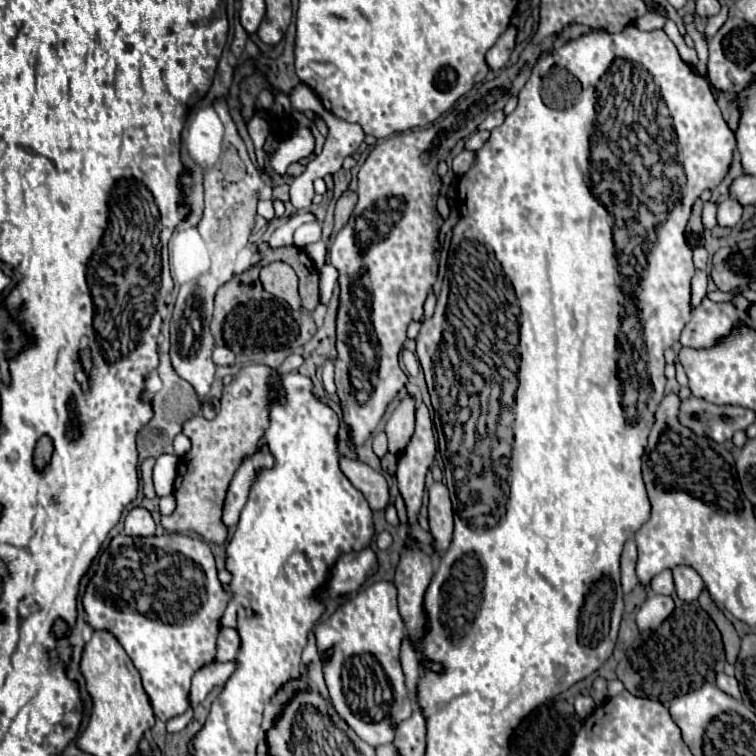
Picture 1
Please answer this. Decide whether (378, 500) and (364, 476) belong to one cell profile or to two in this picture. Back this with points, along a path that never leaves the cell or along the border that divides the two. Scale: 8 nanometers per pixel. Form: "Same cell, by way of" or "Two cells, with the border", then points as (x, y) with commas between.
Same cell, by way of (379, 486)

